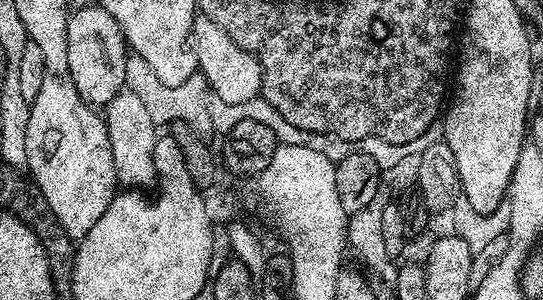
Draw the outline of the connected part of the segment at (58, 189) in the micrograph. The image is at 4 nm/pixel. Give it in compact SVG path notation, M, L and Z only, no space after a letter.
M60 45L42 47L42 59L46 62L42 87L38 91L38 99L34 99L27 106L26 169L42 191L42 195L46 195L46 203L50 203L50 211L54 211L58 223L66 227L66 235L79 239L86 235L86 231L90 231L90 227L94 227L94 223L109 216L108 208L112 205L112 196L115 195L116 189L118 190L112 144L103 116L84 101L82 95L78 95L78 87L74 87L68 53L60 53Z

